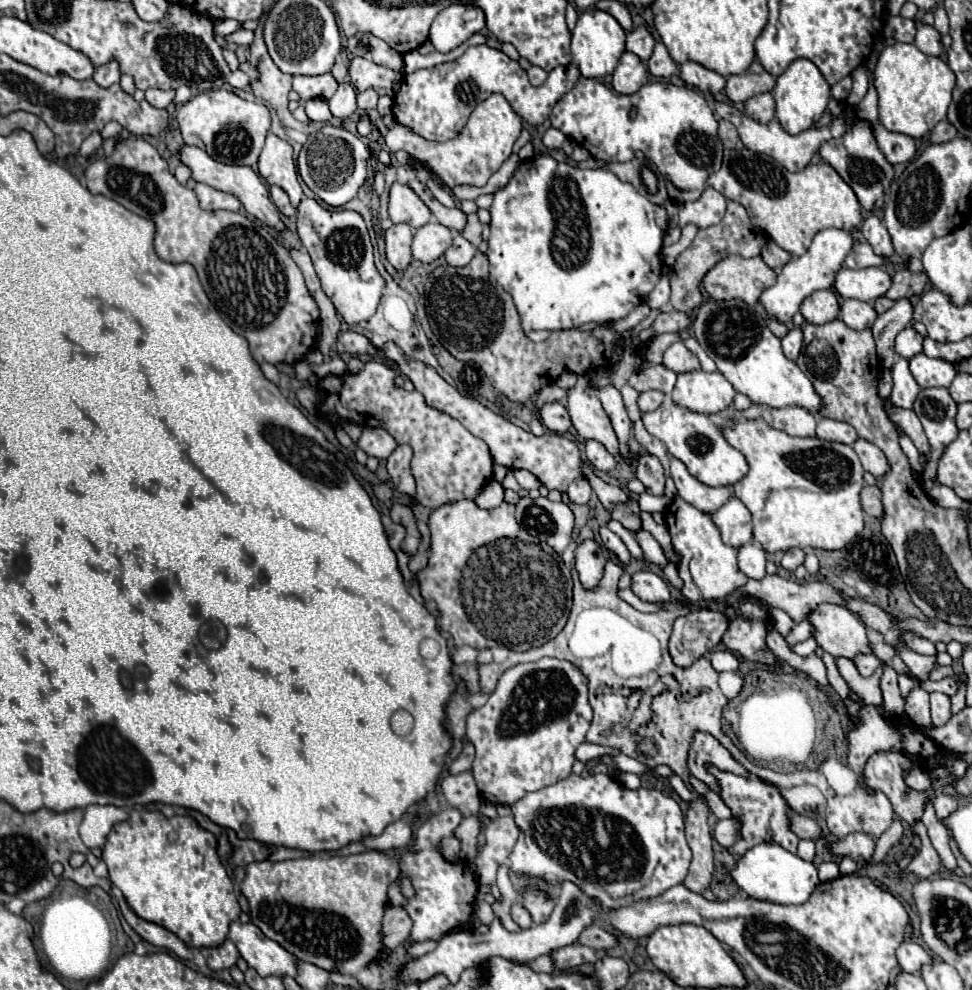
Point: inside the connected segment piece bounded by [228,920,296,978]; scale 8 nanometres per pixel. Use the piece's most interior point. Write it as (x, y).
(267, 957)

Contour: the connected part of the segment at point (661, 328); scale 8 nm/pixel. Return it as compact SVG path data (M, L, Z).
M662 312L656 322L654 322L654 334L664 334L664 332L680 332L688 330L692 324L692 316L684 312Z

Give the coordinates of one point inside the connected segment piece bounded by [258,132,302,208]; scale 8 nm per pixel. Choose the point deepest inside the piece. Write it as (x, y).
(276, 164)

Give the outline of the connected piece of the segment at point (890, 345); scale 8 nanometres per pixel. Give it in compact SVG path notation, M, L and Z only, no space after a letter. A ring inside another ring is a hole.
M902 298L902 300L896 300L894 308L880 314L876 322L870 326L878 348L878 356L884 368L890 368L894 364L894 356L896 356L894 338L908 326L910 320L912 320L912 304L910 300Z

